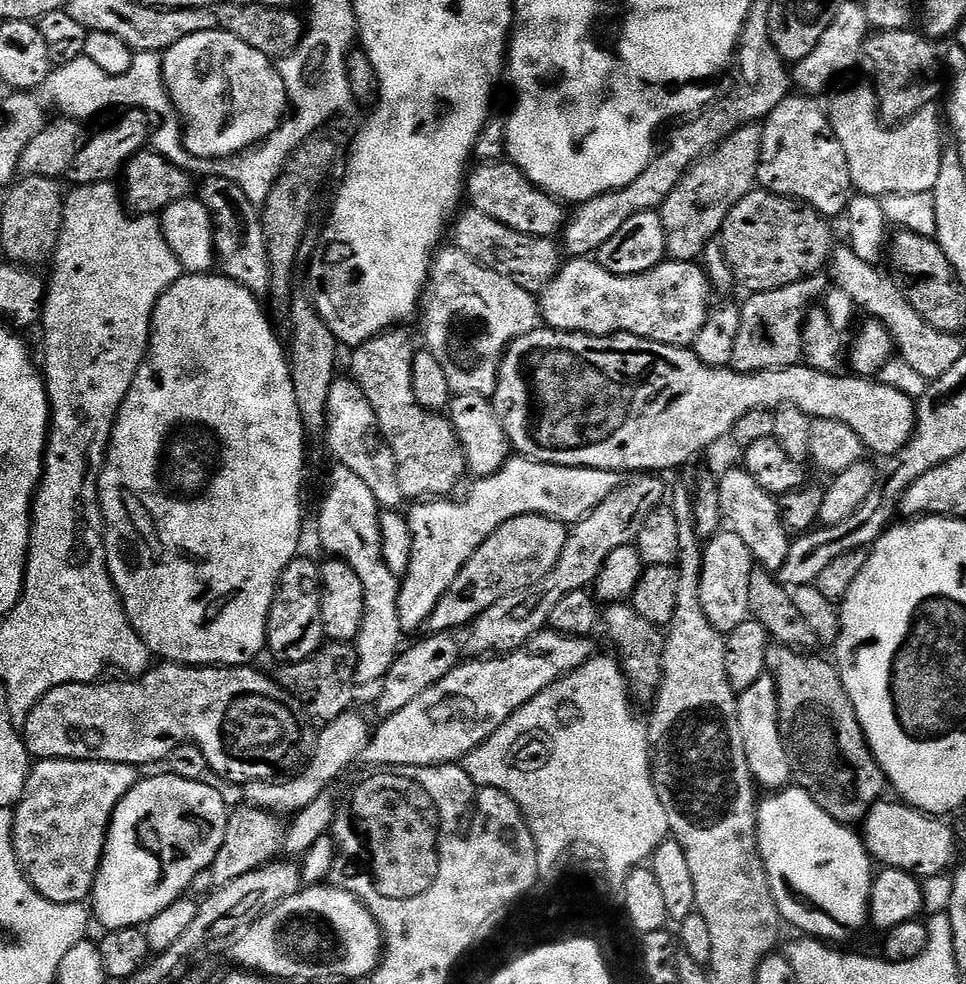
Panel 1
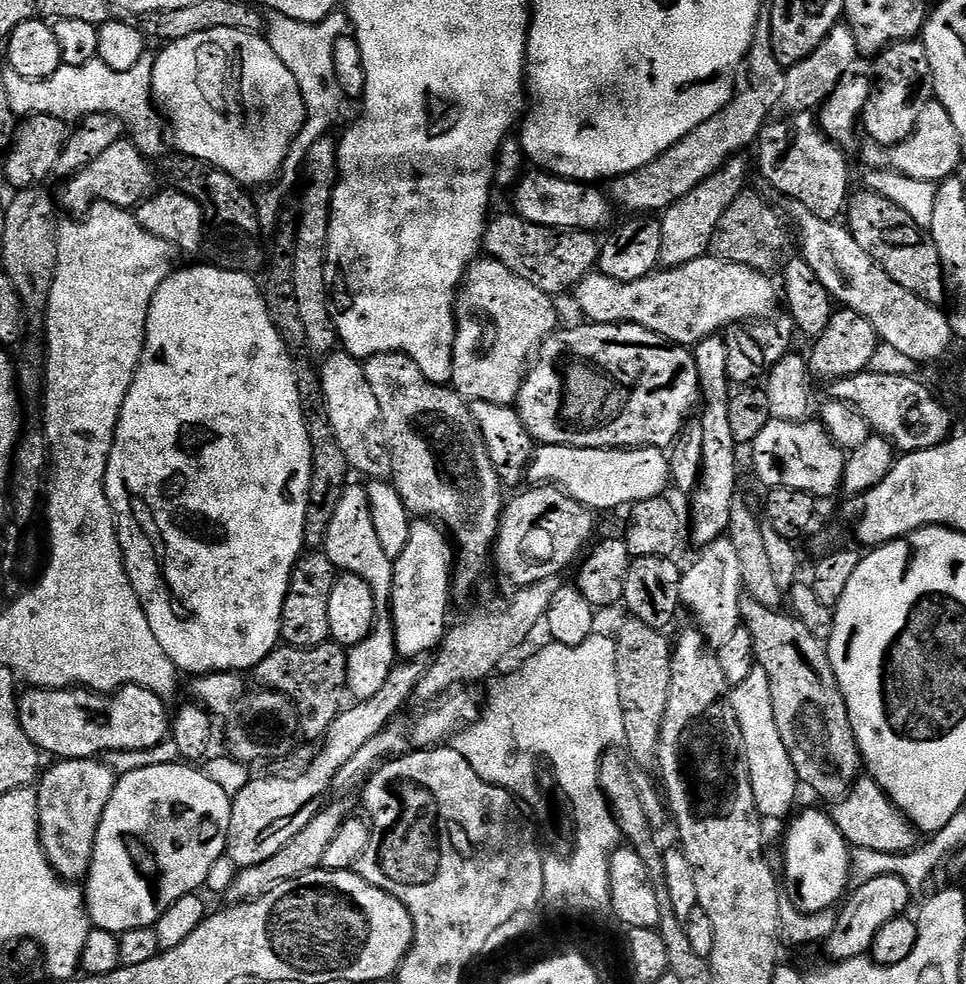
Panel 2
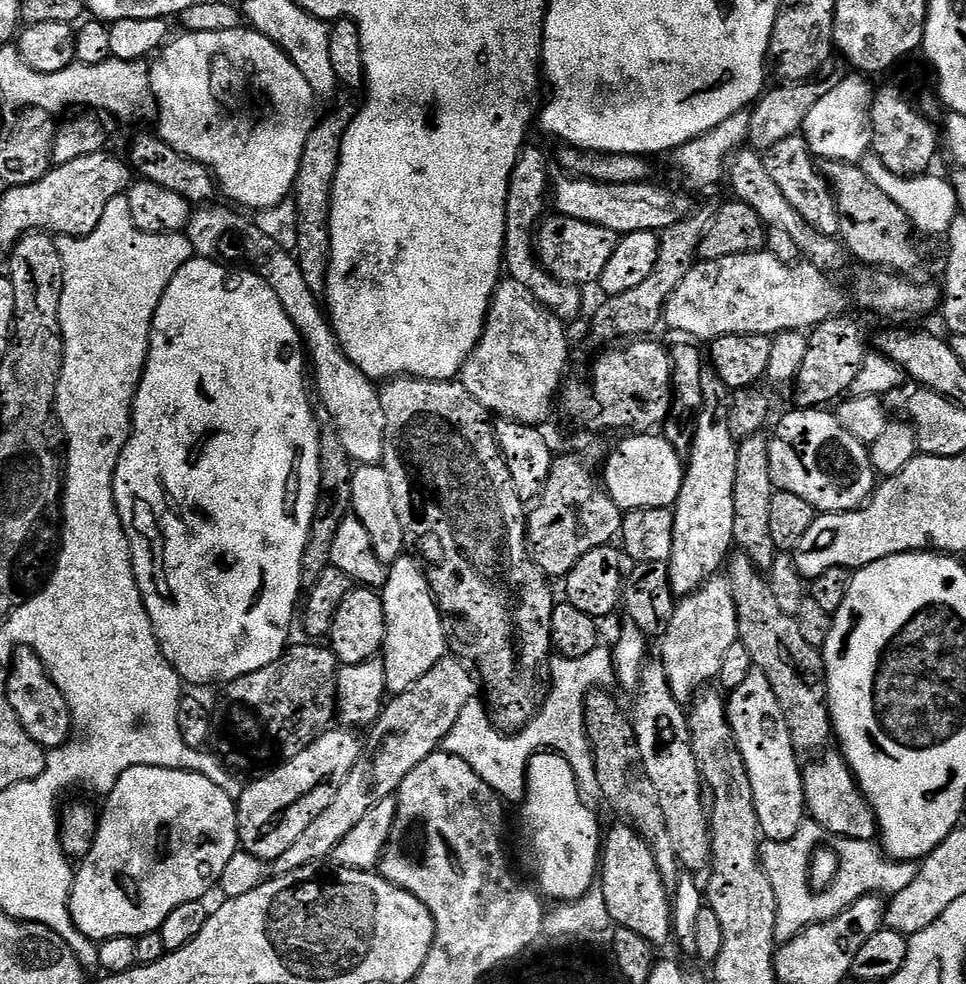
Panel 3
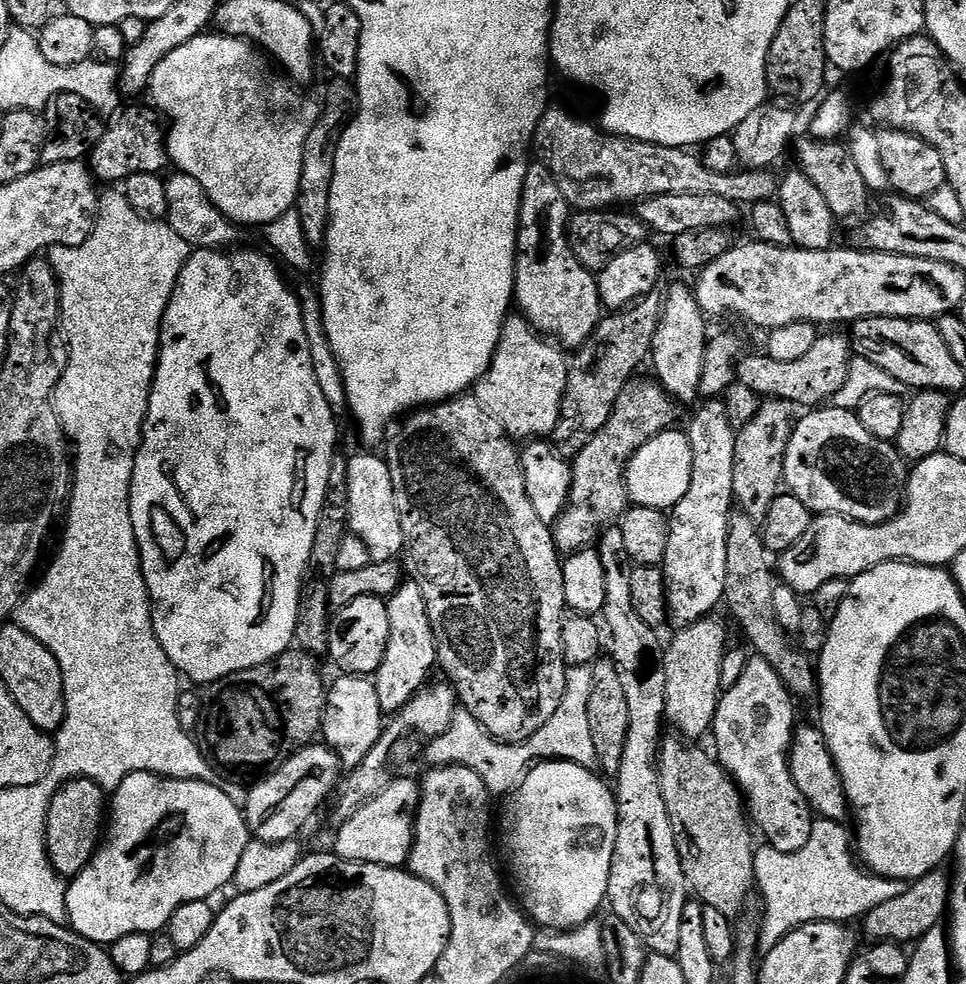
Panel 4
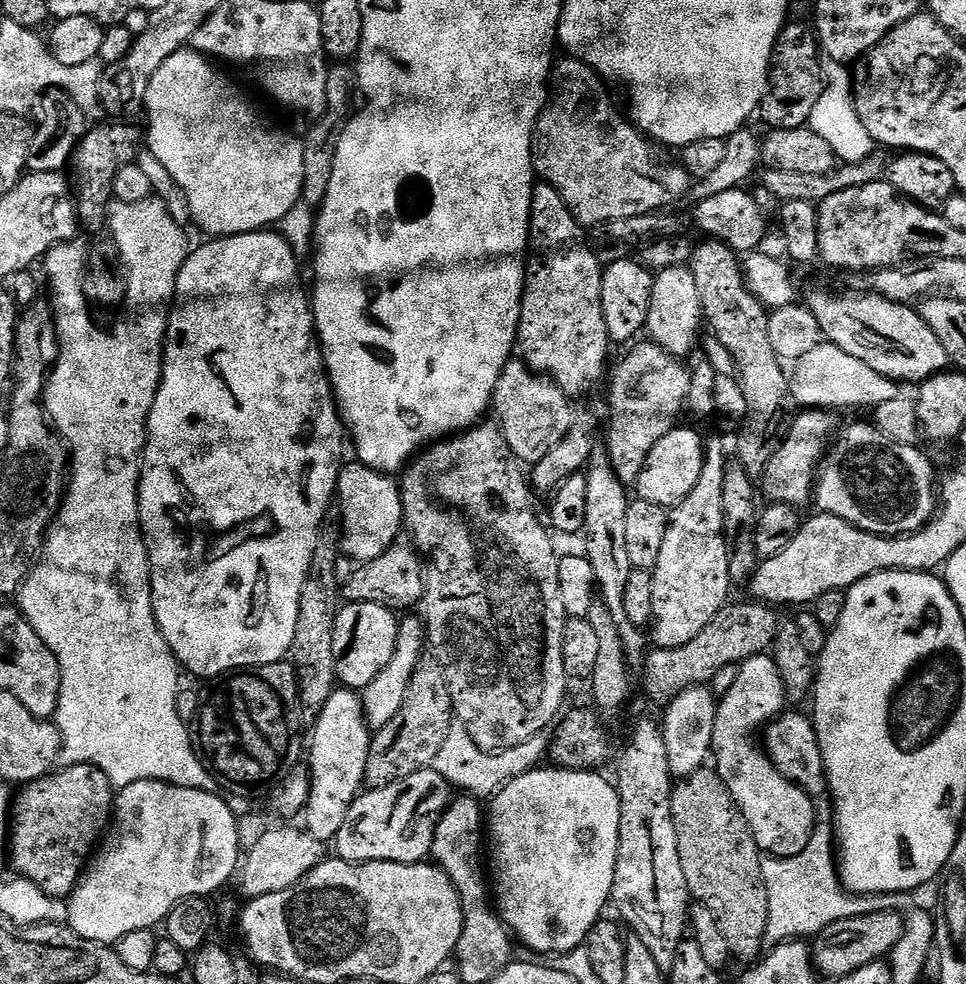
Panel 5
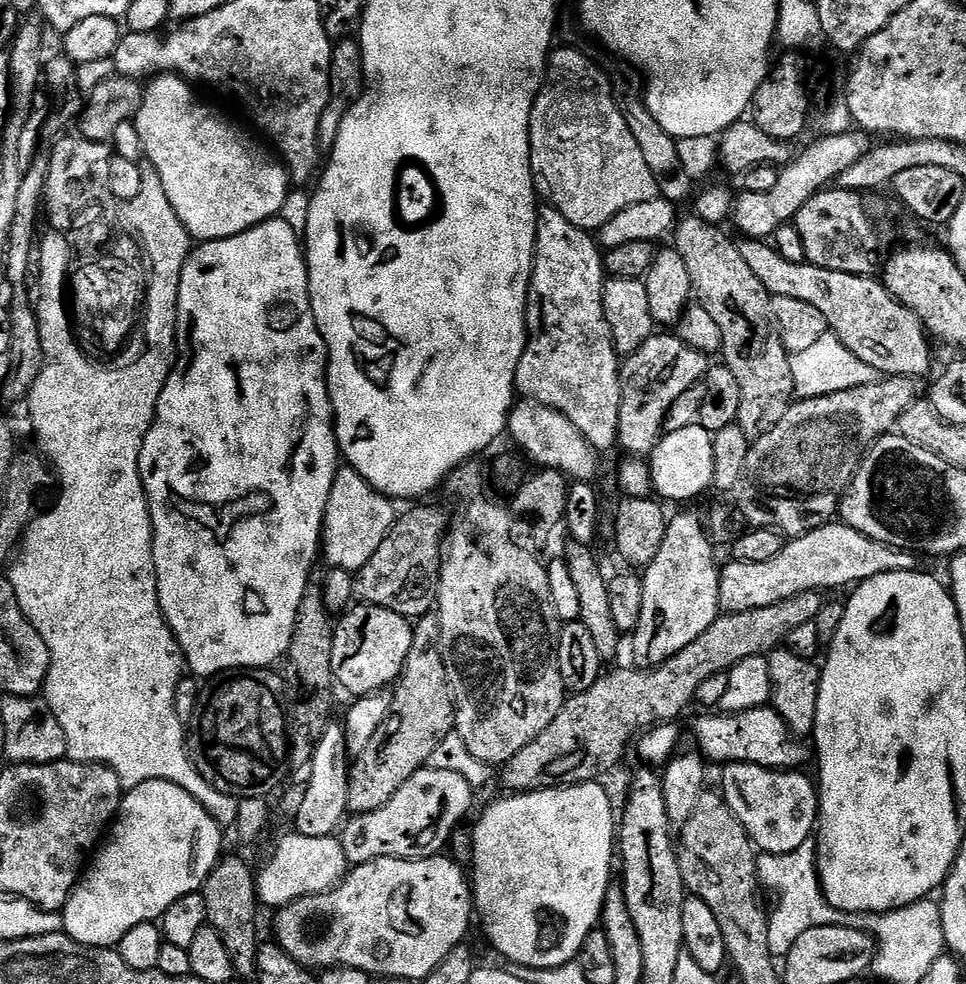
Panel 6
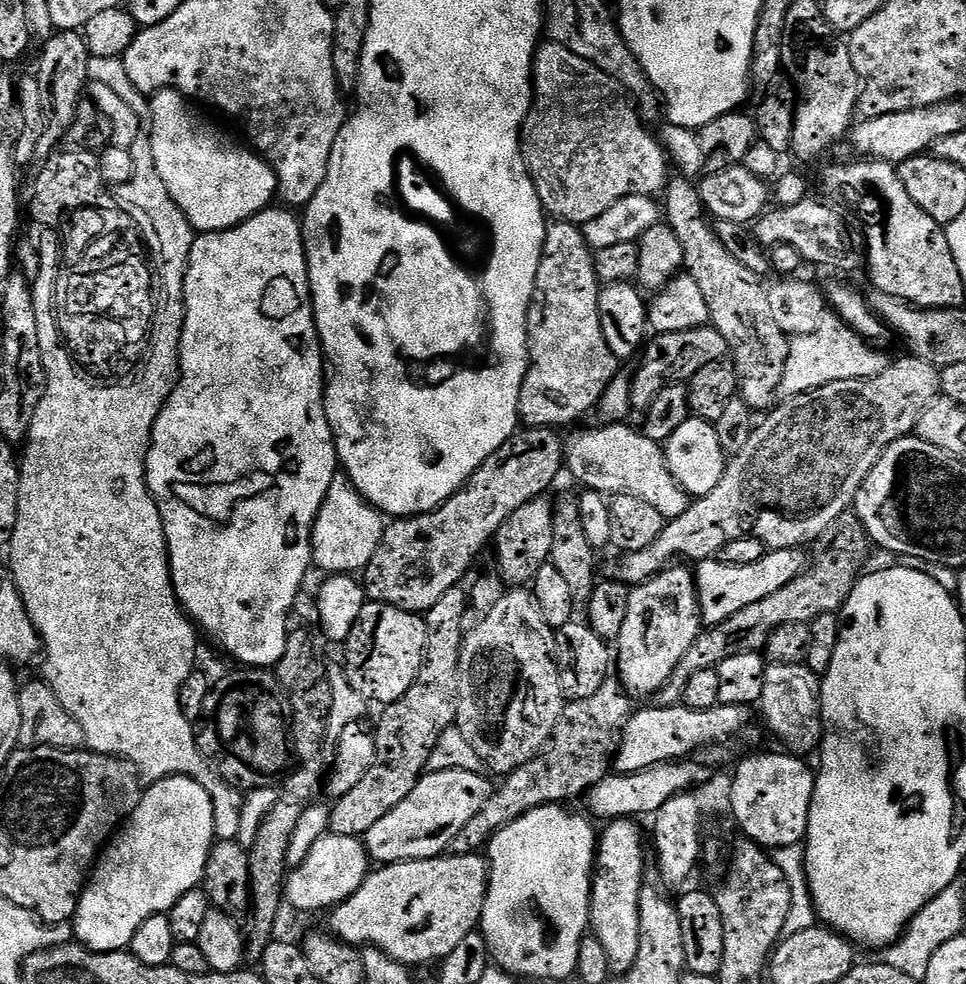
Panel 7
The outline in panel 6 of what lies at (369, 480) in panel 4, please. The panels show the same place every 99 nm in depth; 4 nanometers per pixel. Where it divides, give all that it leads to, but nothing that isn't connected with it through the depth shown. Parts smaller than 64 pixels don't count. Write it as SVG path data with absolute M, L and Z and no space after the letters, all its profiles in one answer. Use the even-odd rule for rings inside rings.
M347 466L337 467L324 511L322 556L328 559L327 567L341 568L355 574L362 566L366 566L396 524L398 509L395 507L397 505L374 490L374 486L370 486L370 482L366 482L358 470Z

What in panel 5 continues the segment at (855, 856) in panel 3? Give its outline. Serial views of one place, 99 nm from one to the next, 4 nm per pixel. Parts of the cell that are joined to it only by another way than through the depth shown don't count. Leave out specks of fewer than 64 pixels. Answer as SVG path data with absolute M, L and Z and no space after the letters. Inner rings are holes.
M817 823L816 829L810 834L810 842L806 842L799 854L793 856L769 856L762 859L762 878L766 882L766 898L768 899L768 921L764 943L768 946L785 944L788 940L815 938L826 926L834 922L842 922L846 918L858 918L866 914L874 914L885 907L890 900L889 894L876 896L857 896L848 891L840 881L838 871L838 845L834 839L834 828L831 823Z

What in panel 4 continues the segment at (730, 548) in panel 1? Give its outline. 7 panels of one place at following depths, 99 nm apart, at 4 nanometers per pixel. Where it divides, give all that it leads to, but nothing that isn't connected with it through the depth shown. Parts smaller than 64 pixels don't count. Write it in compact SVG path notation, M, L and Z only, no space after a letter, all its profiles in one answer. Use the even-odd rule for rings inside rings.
M705 618L694 622L688 628L681 628L675 634L672 645L663 653L666 674L667 723L677 728L679 735L689 742L696 742L700 735L711 733L712 723L720 705L722 689L722 658L729 647L728 632L717 618Z

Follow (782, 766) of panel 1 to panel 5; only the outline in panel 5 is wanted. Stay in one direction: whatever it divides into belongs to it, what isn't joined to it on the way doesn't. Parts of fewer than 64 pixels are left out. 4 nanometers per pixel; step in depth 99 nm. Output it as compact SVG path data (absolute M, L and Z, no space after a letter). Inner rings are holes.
M771 655L755 656L739 664L738 679L730 694L719 697L714 718L712 756L714 771L726 782L738 810L746 818L761 853L769 856L793 856L810 842L818 817L813 797L790 782L770 762L767 752L752 735L759 733L768 721L775 720L786 708L784 683Z

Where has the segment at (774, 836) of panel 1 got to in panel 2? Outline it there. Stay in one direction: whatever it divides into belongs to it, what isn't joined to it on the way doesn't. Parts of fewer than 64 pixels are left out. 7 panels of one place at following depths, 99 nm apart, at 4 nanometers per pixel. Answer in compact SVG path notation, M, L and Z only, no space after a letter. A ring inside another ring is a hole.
M827 811L804 812L798 816L787 825L784 872L788 877L785 880L783 877L782 888L786 893L787 903L794 905L799 912L812 916L815 912L835 909L845 899L850 888L852 857L849 844L844 841Z

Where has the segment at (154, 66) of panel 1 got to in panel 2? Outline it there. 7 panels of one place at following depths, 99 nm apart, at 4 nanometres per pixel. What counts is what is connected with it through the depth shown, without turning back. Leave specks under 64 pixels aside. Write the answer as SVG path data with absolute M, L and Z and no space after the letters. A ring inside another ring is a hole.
M145 54L142 58L138 58L138 66L130 70L110 70L110 66L106 66L97 58L86 62L86 66L61 64L57 72L50 74L50 78L41 80L22 78L13 68L5 67L2 79L6 82L6 95L10 97L13 117L49 116L79 122L86 116L106 114L116 117L127 127L129 124L130 127L136 128L135 139L145 142L144 140L159 138L160 120L162 124L162 116L152 94L153 70L154 59L151 55Z

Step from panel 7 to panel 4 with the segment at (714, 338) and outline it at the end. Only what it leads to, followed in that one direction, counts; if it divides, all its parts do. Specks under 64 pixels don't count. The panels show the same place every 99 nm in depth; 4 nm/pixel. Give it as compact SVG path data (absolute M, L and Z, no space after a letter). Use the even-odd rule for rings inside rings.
M633 378L622 390L618 402L612 407L610 418L590 442L571 461L572 485L568 505L554 525L557 549L561 553L579 552L595 545L600 533L628 511L628 464L650 438L669 431L676 420L678 405L655 379Z

